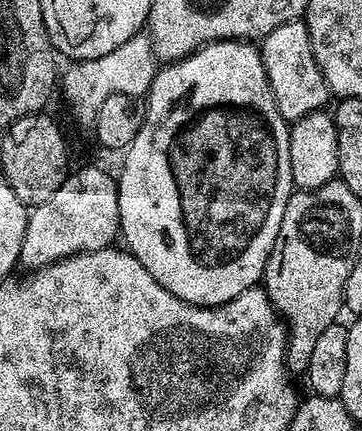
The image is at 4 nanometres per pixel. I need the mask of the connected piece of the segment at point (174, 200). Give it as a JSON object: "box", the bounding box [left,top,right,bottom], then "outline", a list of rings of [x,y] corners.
{"box":[117,39,295,307],"outline":[[[221,39],[217,43],[209,43],[205,47],[200,47],[198,51],[193,52],[185,59],[179,59],[176,63],[166,63],[154,74],[152,83],[147,88],[149,99],[145,103],[145,120],[141,123],[139,133],[135,137],[135,141],[131,141],[131,145],[125,148],[123,158],[125,164],[121,167],[121,175],[117,179],[117,200],[119,201],[119,217],[121,225],[119,228],[120,238],[125,238],[124,246],[139,261],[139,265],[143,265],[143,269],[147,269],[147,273],[151,273],[151,277],[155,277],[155,281],[159,281],[159,285],[163,285],[163,289],[167,289],[175,297],[179,297],[183,301],[193,303],[196,307],[218,307],[221,303],[231,301],[235,297],[239,297],[239,293],[243,293],[247,289],[258,286],[262,282],[265,274],[265,263],[269,259],[269,251],[275,245],[275,237],[279,237],[279,221],[283,221],[283,209],[287,209],[287,201],[289,196],[295,190],[293,182],[293,174],[291,173],[291,153],[289,152],[289,129],[290,124],[279,113],[279,109],[273,100],[271,93],[271,85],[267,81],[267,73],[263,69],[263,61],[261,60],[261,52],[252,42],[238,41],[236,39]]]}

